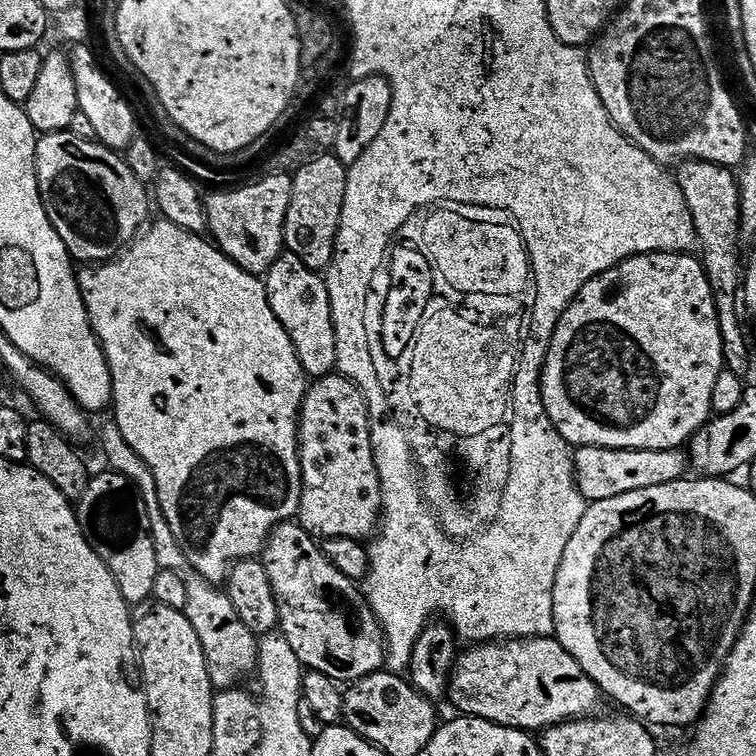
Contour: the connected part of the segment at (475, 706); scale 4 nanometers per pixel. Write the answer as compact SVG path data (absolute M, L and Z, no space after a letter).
M551 639L516 640L509 648L504 644L488 644L485 648L474 649L468 664L462 665L452 680L452 700L464 711L461 713L493 724L525 730L544 730L567 721L571 716L587 717L591 713L588 711L602 700L600 687L576 665L571 651L562 647L559 639Z

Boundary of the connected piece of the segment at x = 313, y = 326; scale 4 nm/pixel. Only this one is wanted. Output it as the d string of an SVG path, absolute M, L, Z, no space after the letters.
M285 251L276 259L274 266L270 266L266 287L270 306L286 330L305 373L312 378L327 376L337 361L330 294L327 293L325 277L317 269L304 265L293 252Z

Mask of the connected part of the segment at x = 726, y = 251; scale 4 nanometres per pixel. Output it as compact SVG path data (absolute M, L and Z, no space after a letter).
M686 160L683 161L679 165L680 168L677 172L674 172L674 179L676 181L676 185L680 187L682 190L682 194L686 198L686 206L690 210L690 214L692 215L692 227L694 229L695 239L700 239L702 243L704 243L704 256L702 255L703 263L706 265L708 270L708 275L711 277L713 281L719 282L719 280L732 280L737 279L738 276L738 268L736 272L735 264L736 264L736 239L741 239L741 181L738 179L738 176L735 176L737 173L733 171L731 168L724 168L721 164L708 164L704 160Z

